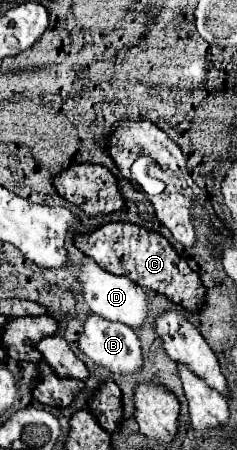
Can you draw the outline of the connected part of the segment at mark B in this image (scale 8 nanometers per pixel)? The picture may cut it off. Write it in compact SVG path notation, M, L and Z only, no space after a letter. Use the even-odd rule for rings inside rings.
M88 313L84 321L84 331L78 339L78 347L96 365L108 367L114 373L134 373L142 367L142 349L140 349L140 339L136 337L136 333L128 325L118 321L108 321L96 313Z

